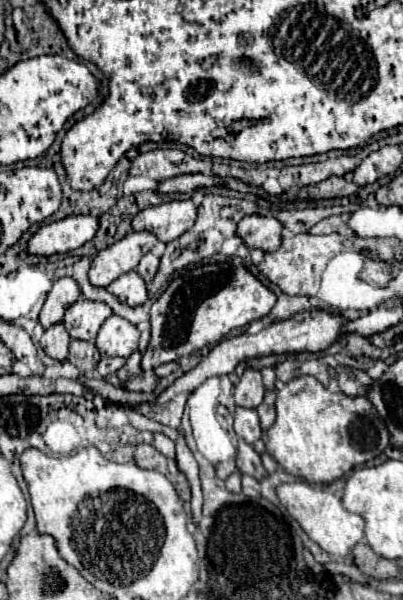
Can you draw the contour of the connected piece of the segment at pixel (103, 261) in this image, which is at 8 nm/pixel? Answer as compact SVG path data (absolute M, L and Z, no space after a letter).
M130 232L116 244L108 246L106 250L98 252L98 256L92 260L88 278L94 286L108 286L112 280L116 280L120 274L130 272L138 266L140 258L152 250L156 244L156 236L150 232Z

